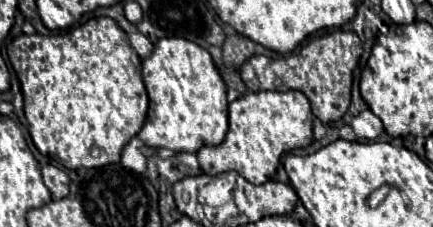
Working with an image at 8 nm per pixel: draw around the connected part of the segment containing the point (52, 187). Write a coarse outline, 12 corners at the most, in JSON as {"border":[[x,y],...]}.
{"border":[[41,168],[43,182],[53,198],[69,194],[69,176],[61,168]]}

